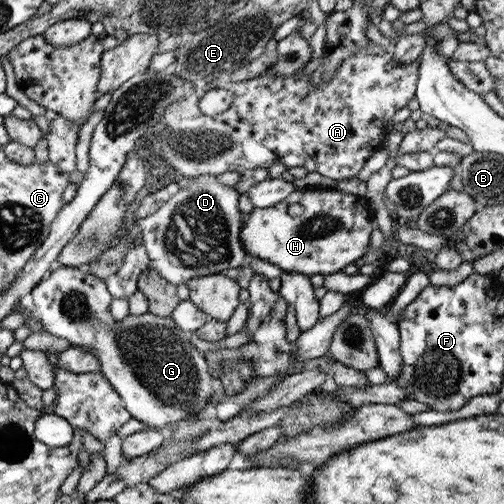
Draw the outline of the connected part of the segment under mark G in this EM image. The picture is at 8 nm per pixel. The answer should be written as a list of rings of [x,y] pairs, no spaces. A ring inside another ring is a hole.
[[[55,265],[31,290],[31,314],[41,324],[42,330],[57,338],[64,338],[70,346],[80,346],[90,350],[98,360],[98,370],[113,387],[121,399],[122,405],[131,417],[151,429],[163,429],[167,424],[183,422],[180,420],[212,418],[216,403],[211,403],[210,396],[218,390],[211,378],[210,364],[204,355],[190,343],[190,332],[175,326],[170,317],[159,318],[149,313],[137,316],[127,315],[118,322],[109,313],[112,297],[104,286],[104,281],[89,274],[86,269]]]

